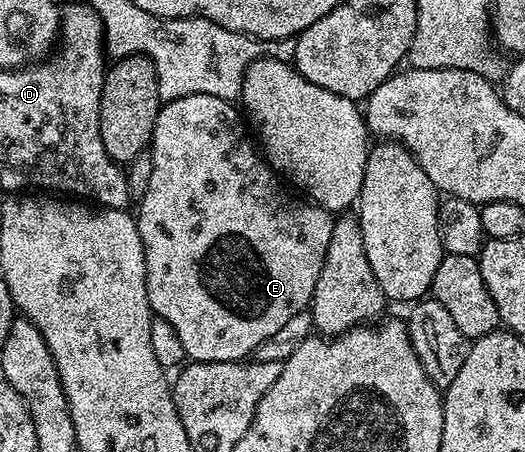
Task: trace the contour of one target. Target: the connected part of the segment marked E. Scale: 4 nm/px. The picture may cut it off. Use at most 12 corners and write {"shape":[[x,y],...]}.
{"shape":[[232,102],[161,105],[146,292],[193,362],[309,309],[333,215]]}

